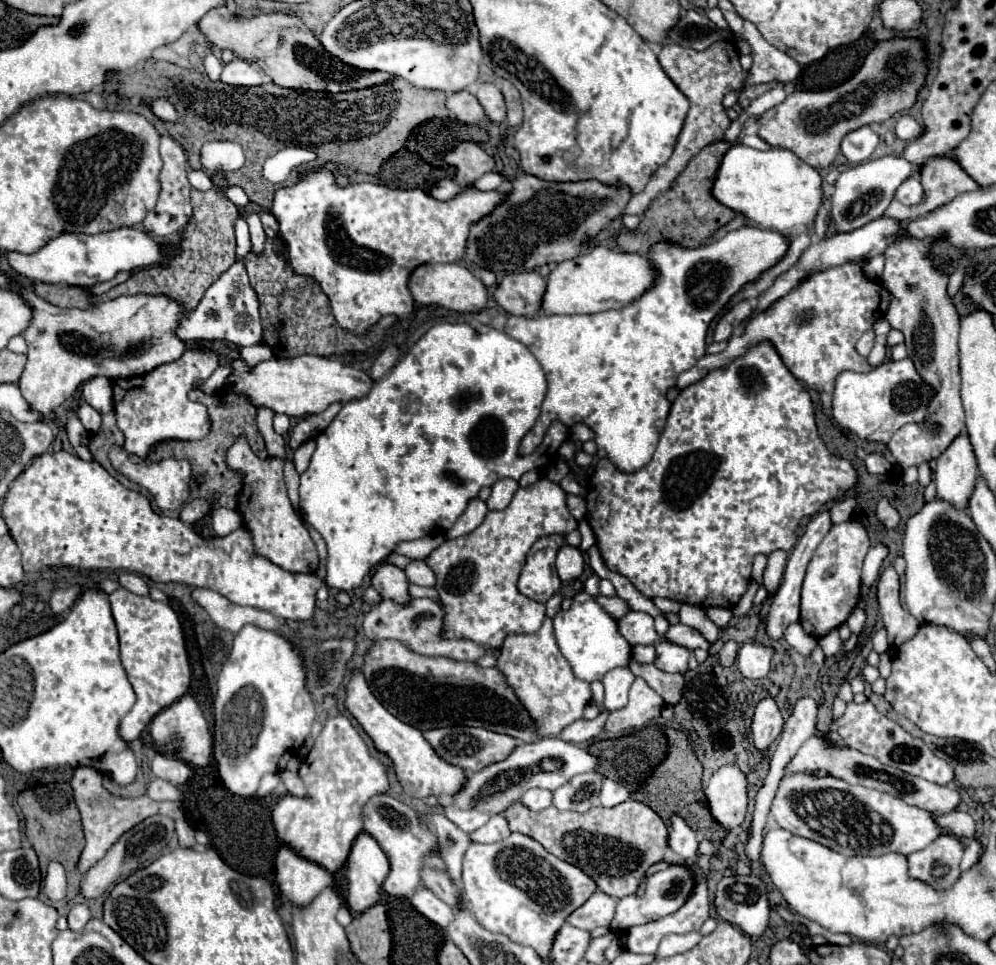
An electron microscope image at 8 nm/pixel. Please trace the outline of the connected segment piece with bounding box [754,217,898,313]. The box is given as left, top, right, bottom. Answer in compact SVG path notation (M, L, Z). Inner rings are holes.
M880 217L880 219L870 221L866 227L860 227L858 231L834 235L834 237L822 239L822 241L816 243L816 245L810 245L810 247L802 253L800 261L798 261L790 271L786 271L780 279L776 279L776 283L774 283L768 291L764 291L764 293L760 295L760 299L758 299L760 303L758 303L758 309L756 309L754 313L760 313L760 311L764 311L766 307L770 307L776 299L780 299L782 295L786 295L786 291L794 289L794 285L796 285L798 281L802 281L806 275L810 275L810 273L814 273L814 271L820 271L820 269L830 267L830 265L842 265L842 263L846 263L846 261L854 261L854 263L866 261L866 259L872 259L872 257L878 255L878 253L884 253L886 247L888 247L888 243L890 243L890 239L896 235L896 231L898 231L898 223L896 223L894 219Z

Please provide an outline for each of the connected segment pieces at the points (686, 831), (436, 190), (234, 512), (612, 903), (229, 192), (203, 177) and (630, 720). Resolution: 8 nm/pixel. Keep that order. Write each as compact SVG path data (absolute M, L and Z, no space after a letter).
M676 813L670 815L668 827L668 849L680 855L682 859L694 859L698 855L698 839L696 833L684 823L684 819Z
M442 179L442 181L438 181L438 183L430 189L430 195L432 195L434 199L446 201L446 199L452 199L458 191L464 191L464 189L466 189L466 187L456 185L452 179Z
M218 507L212 513L212 529L216 535L228 535L230 531L238 529L244 525L242 515L238 509L226 509L226 507Z
M594 893L582 907L578 907L568 919L566 923L584 929L584 931L592 931L596 927L606 927L610 923L610 919L614 917L614 907L616 907L616 899L606 895L606 893Z
M228 187L226 191L224 191L224 195L236 205L236 207L246 207L248 203L250 203L250 199L248 199L248 195L240 189L240 187Z
M194 169L188 171L188 181L190 181L190 185L194 189L200 189L200 191L208 191L208 189L214 187L212 181L210 181L210 177L204 171L194 171Z
M636 679L630 687L628 705L622 709L611 712L604 729L618 735L623 735L626 729L642 729L650 719L660 715L664 707L662 697L652 691L644 679Z

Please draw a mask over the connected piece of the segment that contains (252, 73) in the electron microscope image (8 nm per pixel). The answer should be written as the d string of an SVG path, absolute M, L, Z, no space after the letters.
M234 59L234 61L230 61L230 63L224 65L220 81L226 83L226 85L252 87L252 85L262 85L262 83L266 83L270 79L256 65L244 61L244 59Z

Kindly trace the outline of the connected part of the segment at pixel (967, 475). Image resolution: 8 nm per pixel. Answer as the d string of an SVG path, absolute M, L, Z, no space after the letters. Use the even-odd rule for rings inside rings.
M960 433L950 447L938 457L936 487L938 497L954 503L954 507L966 509L968 497L978 477L978 461L974 459L974 447L966 433Z

